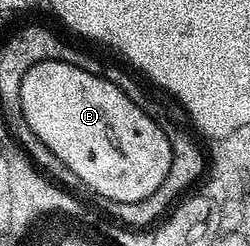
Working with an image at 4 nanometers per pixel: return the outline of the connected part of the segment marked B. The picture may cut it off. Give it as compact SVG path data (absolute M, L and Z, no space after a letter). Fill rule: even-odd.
M48 61L47 63L32 65L32 69L28 69L28 73L24 73L24 81L20 85L22 115L28 121L32 133L36 133L36 137L40 137L40 141L44 141L44 145L48 145L48 149L52 149L52 153L56 153L56 157L60 157L60 161L64 161L64 165L68 165L68 169L72 169L72 173L76 173L76 177L79 178L83 188L91 187L95 196L103 195L112 201L135 203L152 193L156 193L156 189L160 189L160 181L164 181L164 177L168 177L168 169L172 165L170 135L144 108L137 107L116 84L109 83L108 80L101 79L100 76L94 74L98 73L81 65L61 63L60 61Z

